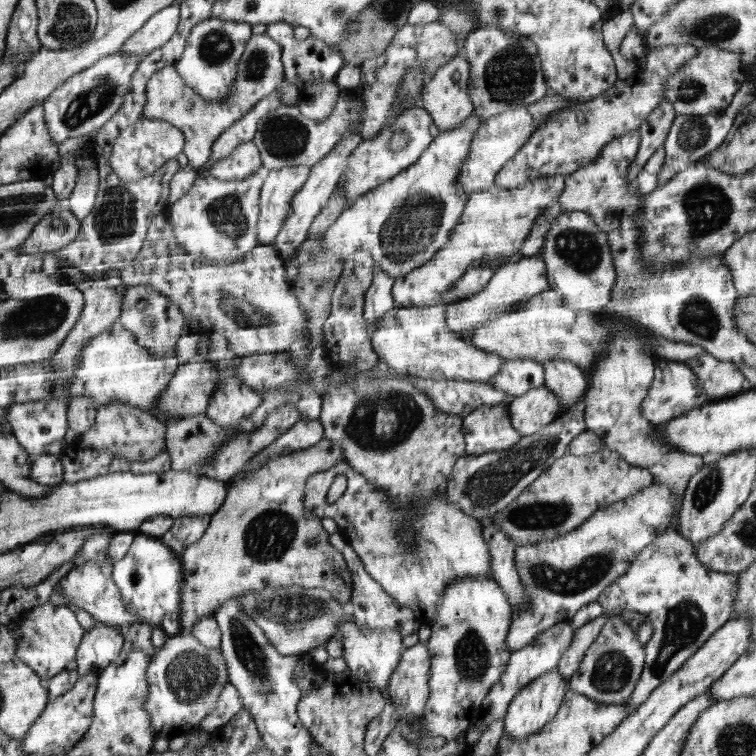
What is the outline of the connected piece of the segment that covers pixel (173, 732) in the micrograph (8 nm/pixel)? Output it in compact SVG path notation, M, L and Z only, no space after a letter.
M177 634L168 637L156 651L147 669L150 689L145 709L151 715L156 736L164 739L188 735L199 728L217 705L220 693L230 683L227 662L221 648L204 646L194 635Z

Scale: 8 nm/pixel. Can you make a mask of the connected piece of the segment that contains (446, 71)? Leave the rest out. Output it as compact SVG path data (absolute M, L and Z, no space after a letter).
M462 53L456 54L444 66L441 66L423 86L422 107L431 113L431 117L442 132L455 129L471 116L474 108L470 100L469 86L470 63Z

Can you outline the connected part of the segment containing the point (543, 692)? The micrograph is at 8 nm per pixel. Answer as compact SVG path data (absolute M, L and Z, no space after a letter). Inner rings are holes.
M558 668L535 678L530 685L520 690L507 709L507 715L503 718L505 732L512 738L526 738L538 732L559 712L566 696L566 688L568 688L568 680L559 673Z

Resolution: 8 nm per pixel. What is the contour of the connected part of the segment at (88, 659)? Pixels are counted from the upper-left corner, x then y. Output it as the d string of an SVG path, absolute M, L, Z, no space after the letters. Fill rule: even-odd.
M110 626L90 628L79 645L77 673L80 677L93 673L98 674L111 662L116 660L123 647L123 634Z

